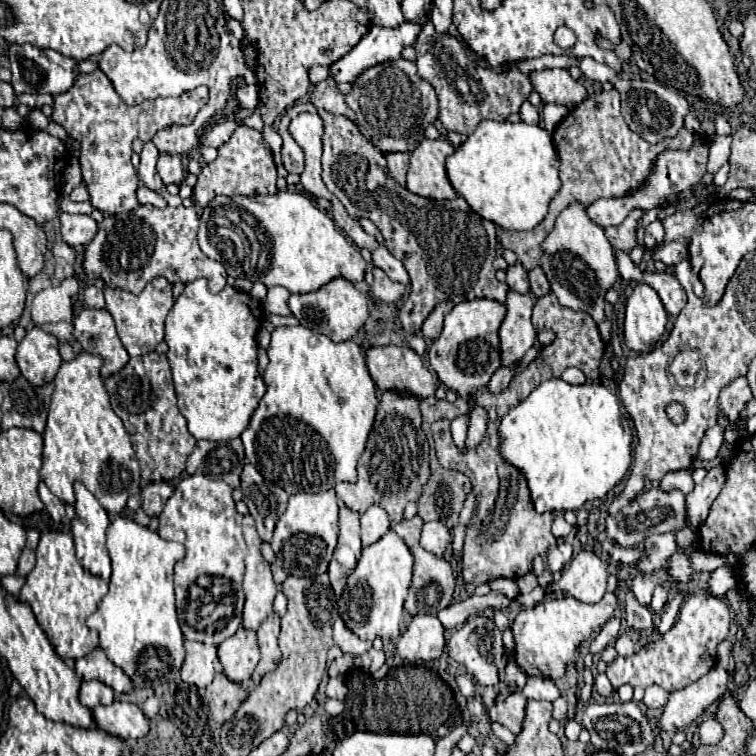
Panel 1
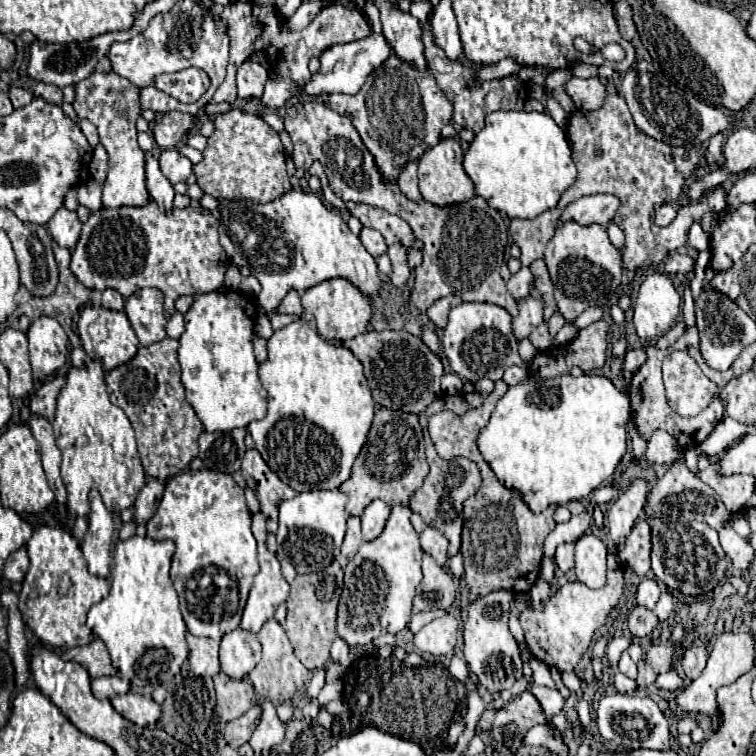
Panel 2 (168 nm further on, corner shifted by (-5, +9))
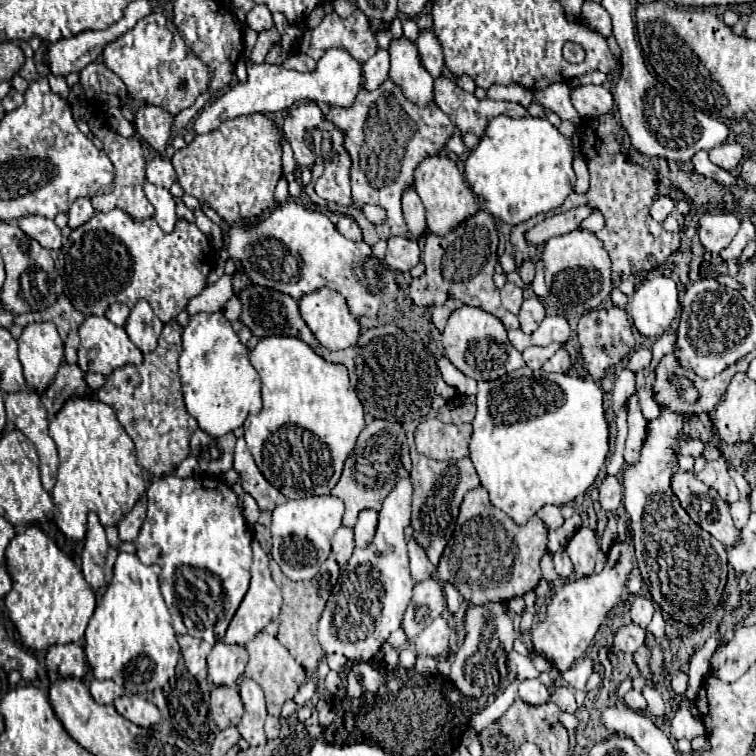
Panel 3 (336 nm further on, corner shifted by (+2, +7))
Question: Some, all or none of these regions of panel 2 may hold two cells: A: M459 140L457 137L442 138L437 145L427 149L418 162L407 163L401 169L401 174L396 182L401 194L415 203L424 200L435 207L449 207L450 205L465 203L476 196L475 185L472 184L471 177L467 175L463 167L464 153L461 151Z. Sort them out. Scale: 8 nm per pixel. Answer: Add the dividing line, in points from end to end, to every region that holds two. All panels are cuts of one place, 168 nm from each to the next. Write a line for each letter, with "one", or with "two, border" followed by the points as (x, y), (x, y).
A: two, border (418, 162), (417, 184), (423, 199)

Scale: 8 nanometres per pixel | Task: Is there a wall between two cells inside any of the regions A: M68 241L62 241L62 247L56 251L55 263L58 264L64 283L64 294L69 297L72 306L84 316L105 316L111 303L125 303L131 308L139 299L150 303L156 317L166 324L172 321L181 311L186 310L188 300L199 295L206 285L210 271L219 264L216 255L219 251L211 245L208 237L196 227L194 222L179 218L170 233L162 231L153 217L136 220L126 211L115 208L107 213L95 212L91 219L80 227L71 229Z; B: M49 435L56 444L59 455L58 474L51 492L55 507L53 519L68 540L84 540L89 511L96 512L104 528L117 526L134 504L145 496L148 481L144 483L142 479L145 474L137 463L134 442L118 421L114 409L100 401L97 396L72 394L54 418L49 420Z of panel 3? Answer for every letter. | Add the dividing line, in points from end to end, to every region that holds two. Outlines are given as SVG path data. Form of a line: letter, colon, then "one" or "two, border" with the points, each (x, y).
A: one
B: one

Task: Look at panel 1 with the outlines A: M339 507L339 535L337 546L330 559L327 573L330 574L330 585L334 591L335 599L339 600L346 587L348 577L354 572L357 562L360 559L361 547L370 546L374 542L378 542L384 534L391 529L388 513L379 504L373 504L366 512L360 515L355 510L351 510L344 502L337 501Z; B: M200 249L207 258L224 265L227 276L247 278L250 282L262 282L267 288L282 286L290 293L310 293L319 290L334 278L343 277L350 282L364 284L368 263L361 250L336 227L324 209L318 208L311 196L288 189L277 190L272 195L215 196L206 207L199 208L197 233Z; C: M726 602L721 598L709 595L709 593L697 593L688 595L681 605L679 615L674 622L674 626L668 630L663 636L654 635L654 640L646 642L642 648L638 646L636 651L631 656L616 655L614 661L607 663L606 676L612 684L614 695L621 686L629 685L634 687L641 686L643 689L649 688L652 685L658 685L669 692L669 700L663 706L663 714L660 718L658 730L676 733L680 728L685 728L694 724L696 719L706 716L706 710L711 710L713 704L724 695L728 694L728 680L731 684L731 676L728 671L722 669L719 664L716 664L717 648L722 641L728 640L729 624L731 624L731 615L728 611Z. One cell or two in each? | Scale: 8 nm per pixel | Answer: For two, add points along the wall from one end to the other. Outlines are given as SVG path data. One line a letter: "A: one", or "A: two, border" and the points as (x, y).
A: two, border (360, 515), (360, 531), (361, 546)
B: one
C: two, border (715, 663), (707, 673), (690, 685), (675, 689), (669, 693)

